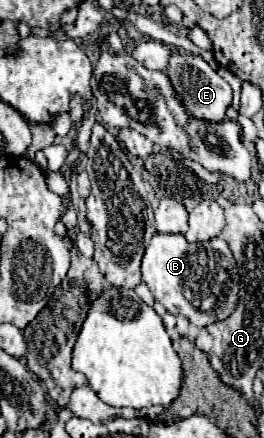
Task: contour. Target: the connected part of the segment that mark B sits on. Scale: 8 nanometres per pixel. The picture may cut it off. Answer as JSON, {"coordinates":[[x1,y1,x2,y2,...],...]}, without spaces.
{"coordinates":[[154,233,142,259,142,279,148,285,148,289,156,295,156,301,160,301,168,313,180,313,188,317,196,327,206,327,214,321,226,319,234,311,238,301,238,269,228,245,218,237,204,243,190,243,184,239,184,235]]}

